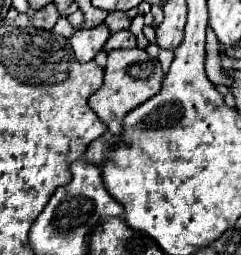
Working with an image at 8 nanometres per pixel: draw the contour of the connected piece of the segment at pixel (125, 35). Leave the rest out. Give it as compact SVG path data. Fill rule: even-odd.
M120 30L110 34L104 50L118 50L118 48L136 48L136 36L130 30Z

